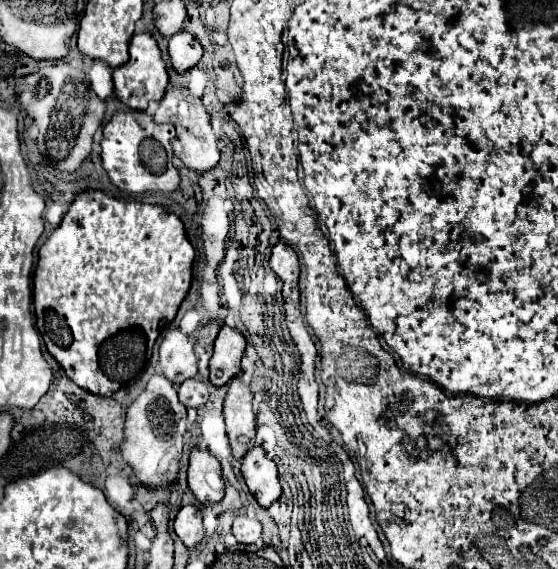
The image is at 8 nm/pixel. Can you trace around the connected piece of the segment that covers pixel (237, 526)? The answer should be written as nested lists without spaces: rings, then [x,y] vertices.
[[[238,514],[232,524],[232,534],[242,544],[254,544],[262,534],[262,526],[258,520],[248,518],[246,514]]]

